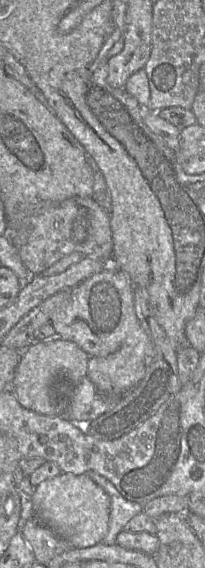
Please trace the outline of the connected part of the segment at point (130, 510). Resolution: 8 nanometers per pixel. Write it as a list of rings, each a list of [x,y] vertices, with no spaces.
[[[88,471],[85,474],[103,488],[110,497],[111,509],[109,528],[102,543],[106,545],[116,544],[118,534],[123,530],[124,526],[131,518],[142,512],[143,505],[124,498],[107,478],[97,472]]]

